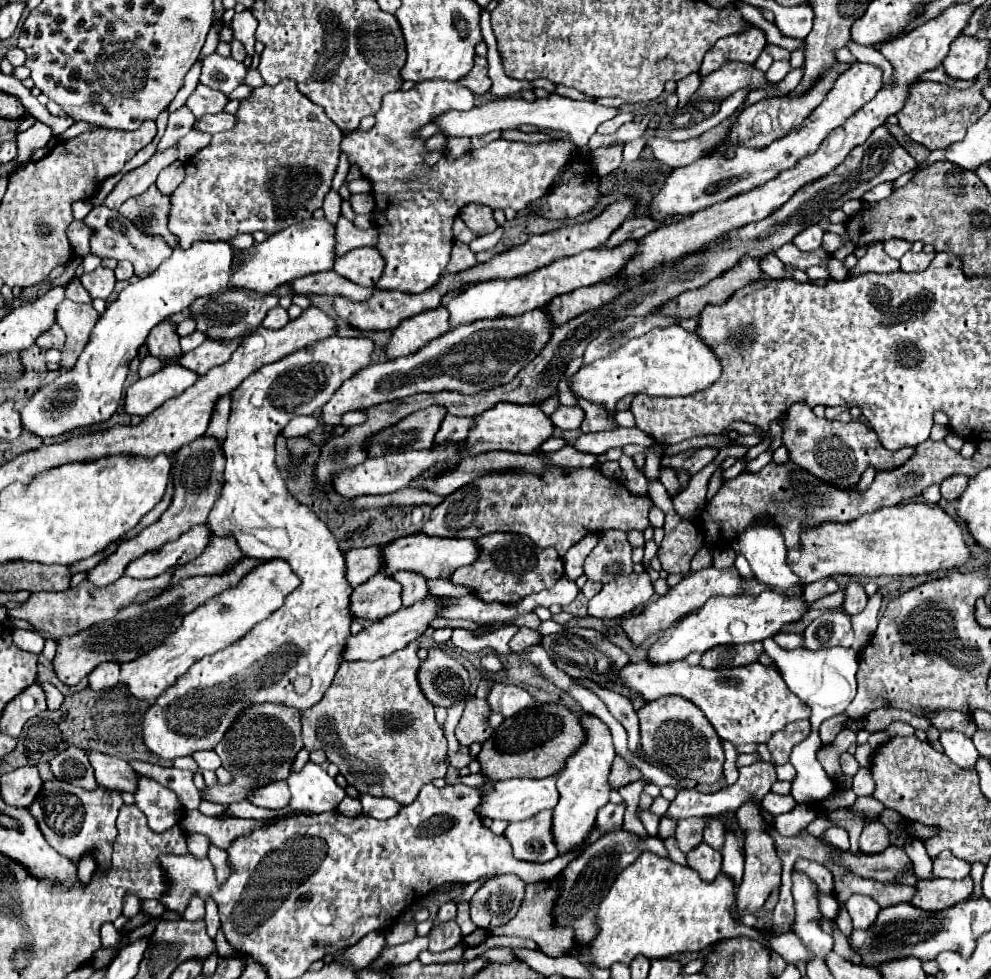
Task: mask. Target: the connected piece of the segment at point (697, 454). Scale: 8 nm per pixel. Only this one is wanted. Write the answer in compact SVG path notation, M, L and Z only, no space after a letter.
M701 447L701 449L689 449L683 453L677 453L673 457L663 457L661 459L661 469L671 467L675 473L679 473L679 469L687 471L689 475L699 473L705 465L709 465L713 459L717 457L717 449L715 447Z

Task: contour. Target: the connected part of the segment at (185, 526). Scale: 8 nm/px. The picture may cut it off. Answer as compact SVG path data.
M199 437L193 443L187 443L179 451L179 457L175 463L175 495L173 495L169 509L159 517L159 521L145 527L137 537L127 539L111 557L107 557L95 569L91 569L89 581L95 583L97 587L115 583L123 575L125 567L139 555L143 555L147 551L155 551L161 545L165 545L167 541L175 541L179 535L183 535L183 531L189 531L189 527L193 527L193 525L207 523L209 511L213 509L213 505L219 499L219 493L223 489L223 469L225 469L223 463L225 463L225 455L215 439Z

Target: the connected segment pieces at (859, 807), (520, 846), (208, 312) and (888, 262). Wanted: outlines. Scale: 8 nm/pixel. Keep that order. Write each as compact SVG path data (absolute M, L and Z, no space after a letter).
M857 797L857 801L849 807L853 813L861 813L867 821L877 821L879 815L883 813L883 803L879 803L873 797Z
M541 811L531 819L509 823L503 835L511 843L515 859L545 863L557 857L557 847L551 835L551 813L553 811Z
M223 291L217 295L207 295L203 299L197 299L195 305L189 307L191 319L195 321L195 331L205 333L209 339L215 341L231 341L235 337L241 337L261 325L265 319L265 313L279 305L279 297L275 295L263 295L257 299L251 299L243 291Z
M871 243L867 247L867 255L859 259L855 269L851 269L851 275L859 275L859 273L867 273L867 271L893 273L893 271L899 271L899 261L891 259L885 253L883 243Z

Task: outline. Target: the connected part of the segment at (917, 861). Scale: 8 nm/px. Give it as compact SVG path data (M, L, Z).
M909 839L905 845L905 853L909 855L911 863L915 865L915 873L919 879L931 879L931 859L919 839Z

